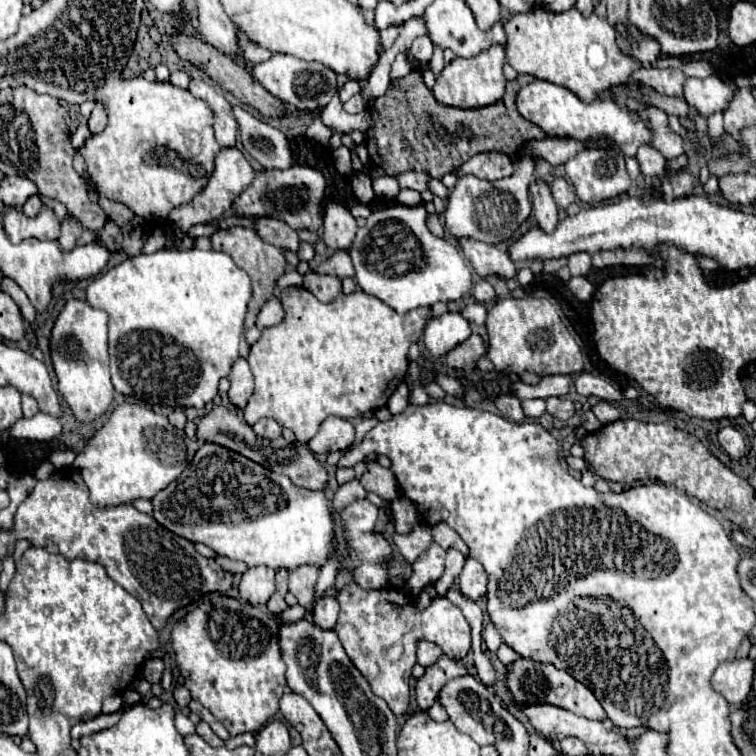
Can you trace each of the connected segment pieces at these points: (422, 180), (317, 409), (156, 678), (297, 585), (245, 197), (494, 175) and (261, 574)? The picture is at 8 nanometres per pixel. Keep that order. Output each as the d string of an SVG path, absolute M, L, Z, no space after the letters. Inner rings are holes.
M406 172L406 174L398 176L400 188L412 188L418 192L424 192L428 188L430 180L432 180L432 176L426 172Z
M288 286L280 294L280 304L284 308L282 322L264 328L248 356L256 386L244 408L244 420L254 424L266 416L274 418L280 426L290 428L302 444L328 416L356 418L386 406L396 386L404 382L408 346L420 338L430 314L430 308L398 314L360 288L324 304L306 288ZM366 344L368 364L364 366Z
M150 658L144 662L142 678L148 680L150 684L158 684L162 678L162 672L164 672L164 662L160 658Z
M298 566L290 570L290 592L298 598L298 604L302 604L308 610L312 610L316 604L314 594L316 578L318 578L316 566Z
M290 166L286 170L264 170L258 172L252 186L236 198L236 212L240 216L272 216L284 220L290 228L316 232L322 222L322 212L318 212L318 202L324 198L324 176L308 166Z
M502 152L476 154L476 156L472 156L468 162L464 162L458 168L460 176L476 174L478 178L484 178L484 180L490 180L490 182L506 178L506 176L512 176L512 172L514 172L512 160Z
M256 566L248 568L242 574L240 580L240 598L254 604L254 606L264 606L268 598L272 596L272 590L276 590L274 584L274 570L266 566Z

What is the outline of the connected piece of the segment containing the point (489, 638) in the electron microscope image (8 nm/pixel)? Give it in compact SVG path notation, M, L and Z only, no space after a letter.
M488 622L488 624L484 626L482 638L484 638L484 642L486 642L486 646L488 646L490 652L496 652L498 646L502 644L502 638L500 638L500 634L498 634L498 628L496 628L492 622Z

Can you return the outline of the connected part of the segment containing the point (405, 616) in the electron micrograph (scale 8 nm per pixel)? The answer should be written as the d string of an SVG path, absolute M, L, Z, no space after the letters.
M350 584L338 592L338 602L340 614L334 632L340 636L352 664L368 680L372 692L384 698L396 716L404 714L410 702L408 678L416 664L418 638L436 642L442 652L454 660L460 660L470 652L470 626L462 610L444 596L432 600L424 612L418 612L414 598L408 594L406 600L406 594L398 588L364 590L358 584Z

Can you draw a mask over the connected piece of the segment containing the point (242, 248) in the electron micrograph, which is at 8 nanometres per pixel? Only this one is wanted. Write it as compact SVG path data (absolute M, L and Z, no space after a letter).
M234 226L234 228L228 228L228 230L218 230L218 232L214 232L210 236L210 242L212 242L214 250L226 252L252 280L252 298L248 302L248 312L246 312L246 320L244 320L244 328L248 330L248 328L254 326L256 314L260 312L260 308L264 306L264 302L268 302L272 298L276 280L284 274L286 258L284 258L284 254L282 254L280 248L264 242L254 230L244 228L244 226Z

